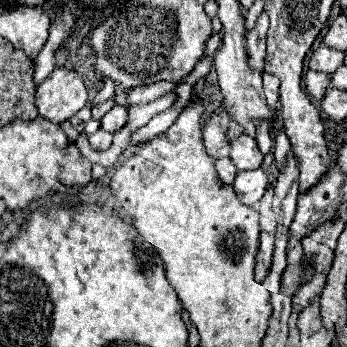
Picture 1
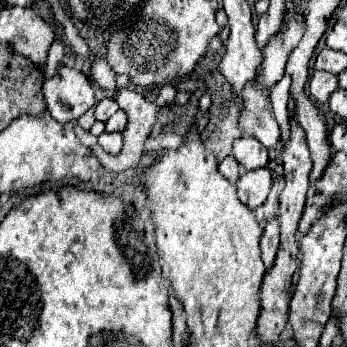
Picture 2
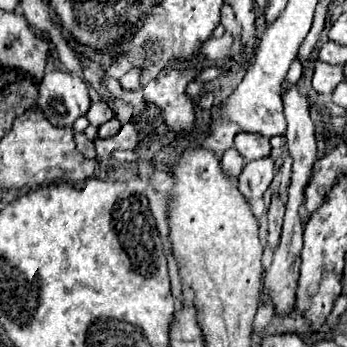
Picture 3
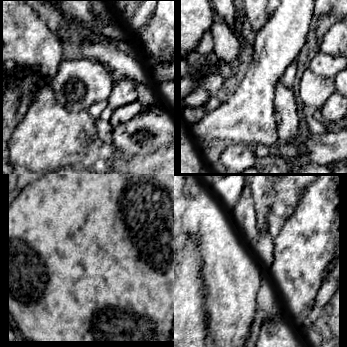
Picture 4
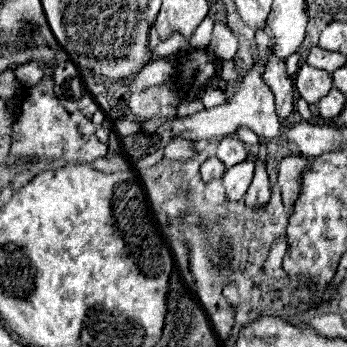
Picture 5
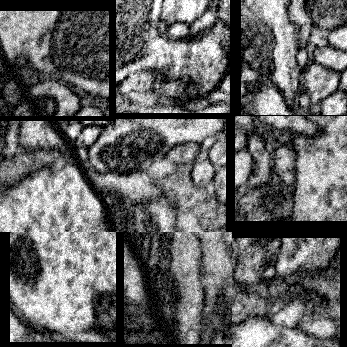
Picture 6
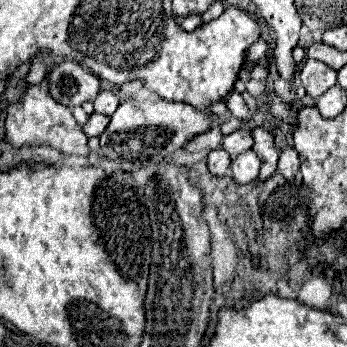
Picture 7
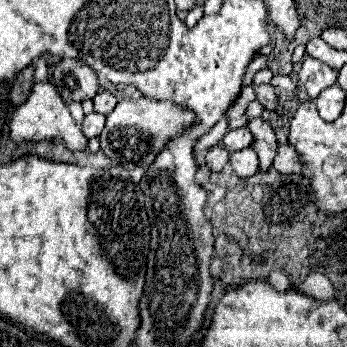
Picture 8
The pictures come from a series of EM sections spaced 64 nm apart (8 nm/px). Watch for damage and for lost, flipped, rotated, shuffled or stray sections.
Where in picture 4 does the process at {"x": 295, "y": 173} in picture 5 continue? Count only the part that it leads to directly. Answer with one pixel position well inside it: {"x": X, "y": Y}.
{"x": 289, "y": 186}

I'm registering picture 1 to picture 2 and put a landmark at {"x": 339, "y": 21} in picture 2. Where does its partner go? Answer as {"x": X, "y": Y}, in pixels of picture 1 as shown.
{"x": 332, "y": 18}

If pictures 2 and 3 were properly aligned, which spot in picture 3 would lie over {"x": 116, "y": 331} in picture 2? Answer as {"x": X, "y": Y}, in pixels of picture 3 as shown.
{"x": 120, "y": 325}

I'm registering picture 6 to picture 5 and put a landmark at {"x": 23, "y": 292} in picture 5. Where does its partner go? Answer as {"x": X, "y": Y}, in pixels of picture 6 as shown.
{"x": 35, "y": 285}

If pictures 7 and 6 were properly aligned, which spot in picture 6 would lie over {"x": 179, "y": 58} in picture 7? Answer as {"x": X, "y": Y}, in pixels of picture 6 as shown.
{"x": 169, "y": 60}

